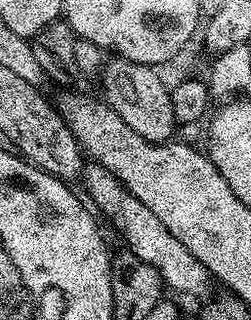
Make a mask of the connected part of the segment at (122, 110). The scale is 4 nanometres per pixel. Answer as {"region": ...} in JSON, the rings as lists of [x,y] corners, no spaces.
{"region":[[[113,58],[104,65],[99,82],[105,87],[104,103],[113,108],[135,134],[153,144],[168,143],[174,137],[172,134],[177,130],[177,123],[172,113],[169,88],[161,82],[158,71],[152,65]]]}

